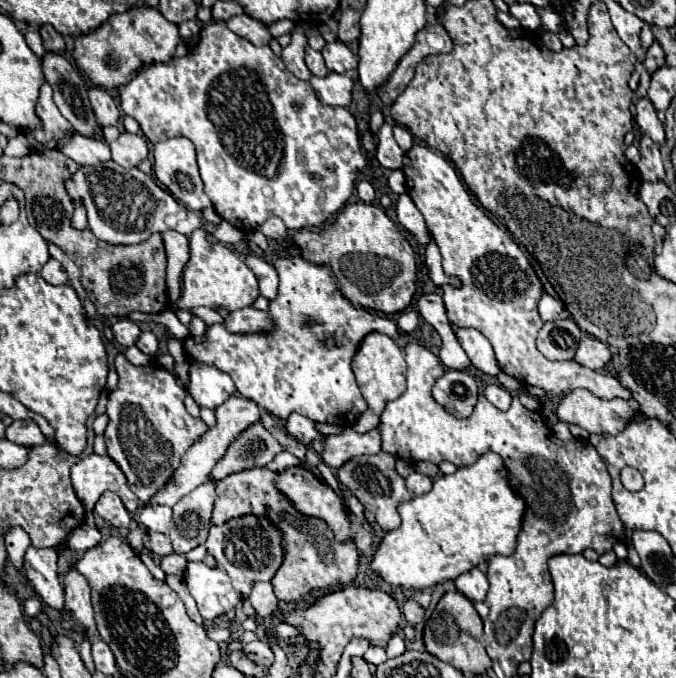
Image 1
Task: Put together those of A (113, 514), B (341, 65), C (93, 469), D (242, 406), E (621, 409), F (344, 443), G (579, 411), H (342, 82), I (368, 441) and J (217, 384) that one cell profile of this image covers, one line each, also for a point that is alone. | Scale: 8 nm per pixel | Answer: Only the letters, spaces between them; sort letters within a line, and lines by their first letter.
A
B
C
D
E G
F I
H
J

